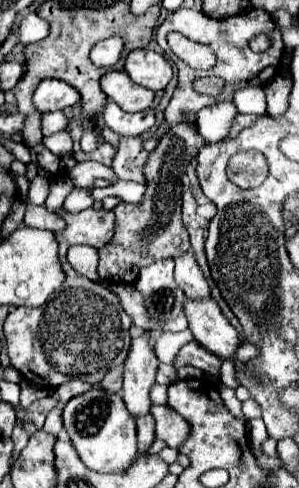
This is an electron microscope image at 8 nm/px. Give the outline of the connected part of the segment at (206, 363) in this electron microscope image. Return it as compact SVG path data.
M191 341L191 343L187 343L187 345L181 347L181 351L177 353L177 357L173 361L175 369L179 369L183 365L193 365L193 367L199 367L199 369L203 369L203 371L219 377L221 361L213 353L209 353L201 345L197 345L197 341Z

